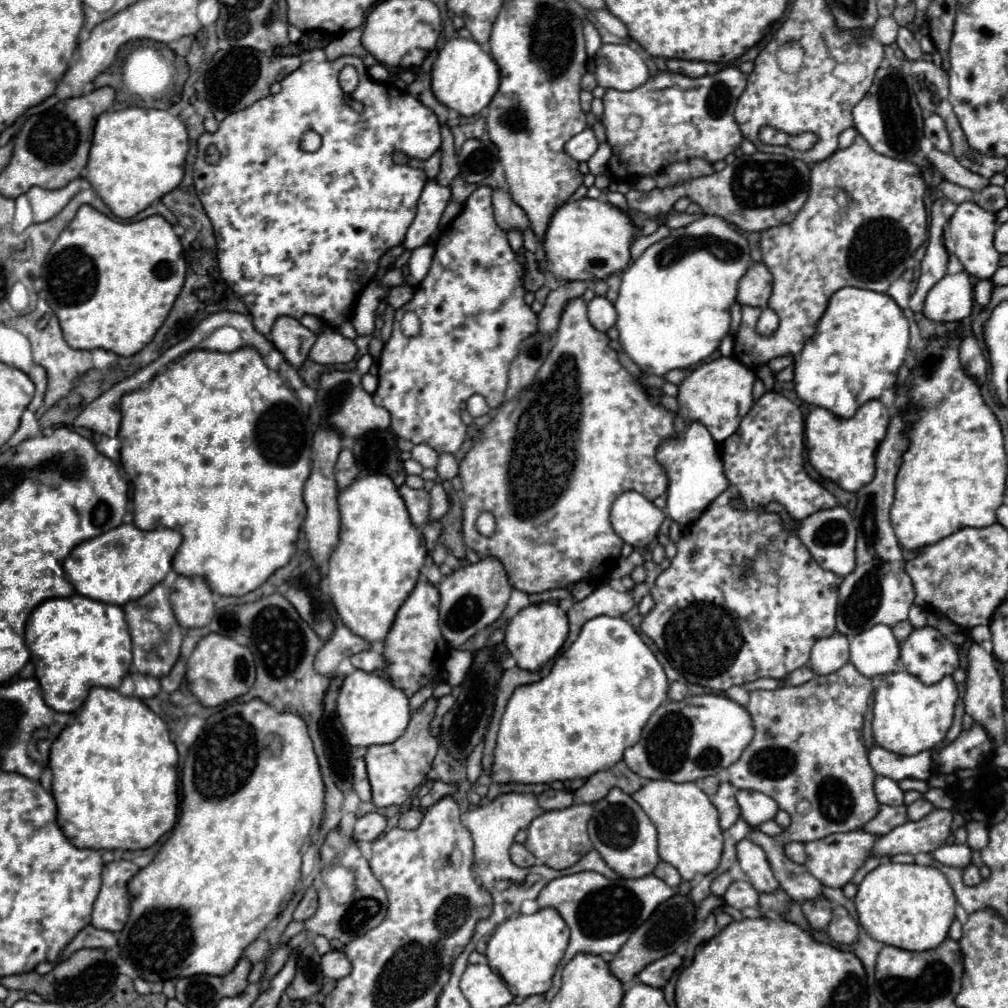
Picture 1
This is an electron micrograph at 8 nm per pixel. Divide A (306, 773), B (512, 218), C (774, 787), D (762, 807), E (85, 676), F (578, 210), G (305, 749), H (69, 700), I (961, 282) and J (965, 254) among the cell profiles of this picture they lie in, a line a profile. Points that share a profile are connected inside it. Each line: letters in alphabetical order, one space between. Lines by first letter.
A G
B
C
D
E H
F
I
J

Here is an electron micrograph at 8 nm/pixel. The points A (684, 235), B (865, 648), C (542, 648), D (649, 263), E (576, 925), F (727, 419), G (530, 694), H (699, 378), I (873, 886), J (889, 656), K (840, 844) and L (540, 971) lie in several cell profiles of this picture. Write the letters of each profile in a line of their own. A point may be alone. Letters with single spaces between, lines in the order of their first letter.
A D
B J
C
E
F H
G
I
K
L

